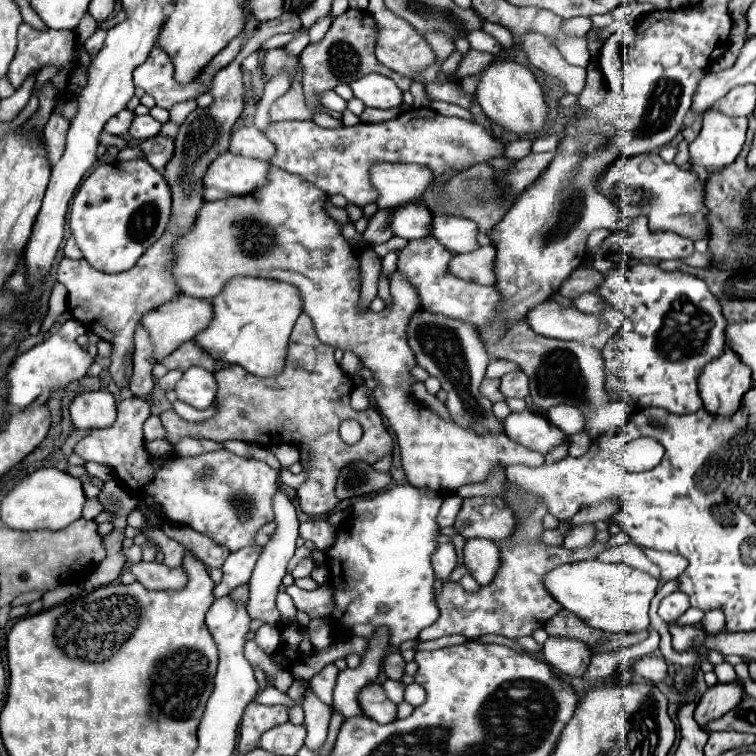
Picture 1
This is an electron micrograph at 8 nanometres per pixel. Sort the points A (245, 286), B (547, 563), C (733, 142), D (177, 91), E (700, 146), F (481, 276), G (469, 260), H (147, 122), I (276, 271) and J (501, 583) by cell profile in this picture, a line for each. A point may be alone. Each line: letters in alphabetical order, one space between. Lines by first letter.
A
B J
C E
D
F G
H
I

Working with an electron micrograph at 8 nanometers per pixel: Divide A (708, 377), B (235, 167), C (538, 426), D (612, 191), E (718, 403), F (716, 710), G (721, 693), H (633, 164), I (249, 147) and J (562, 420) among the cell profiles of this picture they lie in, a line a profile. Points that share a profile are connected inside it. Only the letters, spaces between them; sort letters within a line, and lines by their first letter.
A E
B
C
D H
F G
I
J

